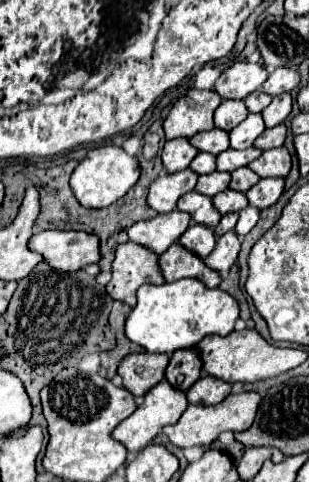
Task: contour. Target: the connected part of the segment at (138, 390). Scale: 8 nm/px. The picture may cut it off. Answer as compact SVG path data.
M129 354L119 364L119 376L123 378L123 388L133 396L145 396L155 384L163 380L169 356L165 354Z

